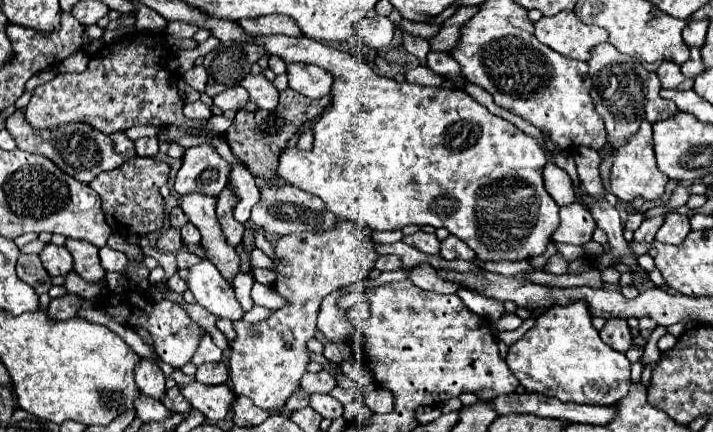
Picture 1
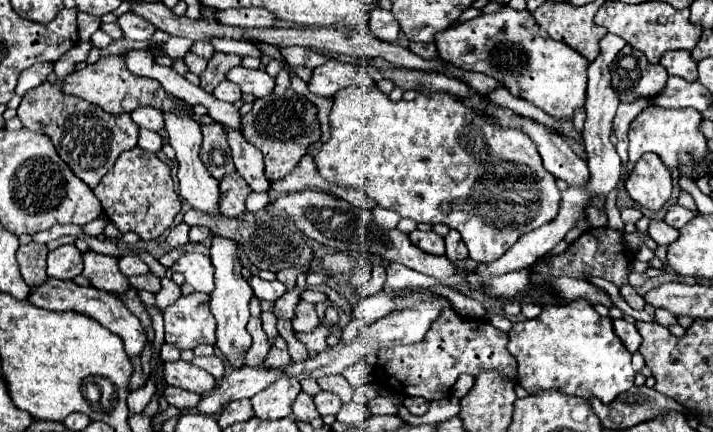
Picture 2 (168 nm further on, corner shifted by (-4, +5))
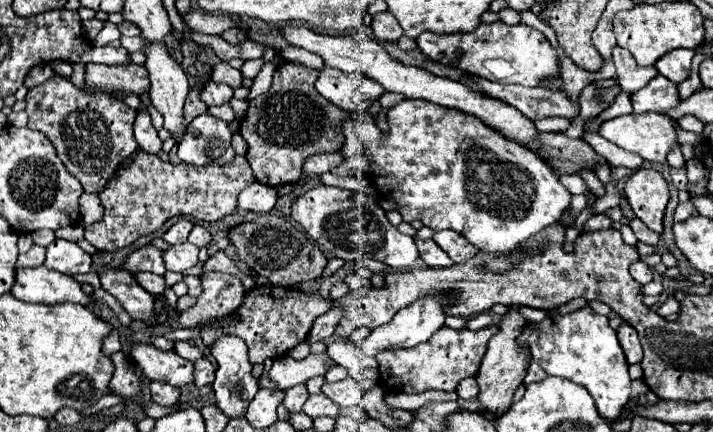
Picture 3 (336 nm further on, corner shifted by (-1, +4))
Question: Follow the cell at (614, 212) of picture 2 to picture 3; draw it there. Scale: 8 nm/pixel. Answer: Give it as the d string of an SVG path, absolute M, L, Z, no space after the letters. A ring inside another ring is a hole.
M640 113L640 115L614 117L614 119L604 121L600 125L598 133L604 139L608 139L610 143L614 143L626 151L632 151L632 153L636 153L642 159L652 161L652 163L664 163L670 147L676 141L676 131L672 127L672 119L668 115L662 115L662 113Z

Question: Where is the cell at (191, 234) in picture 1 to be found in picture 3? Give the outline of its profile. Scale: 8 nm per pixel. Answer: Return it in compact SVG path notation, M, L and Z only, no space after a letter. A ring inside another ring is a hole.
M196 225L196 227L192 229L192 233L188 235L188 241L190 241L192 245L196 245L196 247L206 247L206 245L212 241L212 235L210 235L210 231L208 231L206 227Z

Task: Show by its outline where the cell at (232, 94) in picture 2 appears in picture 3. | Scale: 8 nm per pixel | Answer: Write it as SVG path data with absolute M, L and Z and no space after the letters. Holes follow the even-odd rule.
M208 81L204 85L204 89L200 89L200 99L206 103L206 107L224 105L224 103L228 103L232 99L232 87Z

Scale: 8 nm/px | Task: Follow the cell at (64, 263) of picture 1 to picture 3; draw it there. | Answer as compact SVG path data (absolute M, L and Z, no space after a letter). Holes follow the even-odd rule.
M56 239L54 243L48 245L44 265L64 275L76 275L76 273L88 273L92 259L76 243Z

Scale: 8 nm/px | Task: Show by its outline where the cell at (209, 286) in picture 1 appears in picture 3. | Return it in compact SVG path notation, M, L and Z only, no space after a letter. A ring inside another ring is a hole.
M188 241L180 245L170 245L166 251L162 251L162 257L168 271L188 271L198 263L198 247L190 245Z

